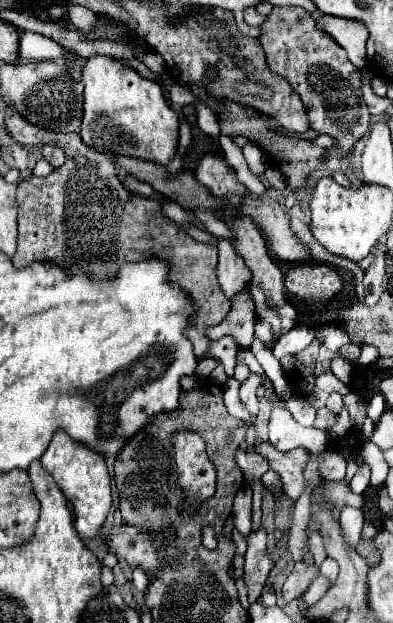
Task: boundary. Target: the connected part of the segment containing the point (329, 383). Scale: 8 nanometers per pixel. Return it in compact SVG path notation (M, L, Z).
M321 373L321 375L317 375L313 397L309 399L311 407L313 409L325 407L325 401L327 401L327 397L329 397L331 391L339 391L341 395L347 395L349 393L349 387L345 383L341 383L333 373Z

